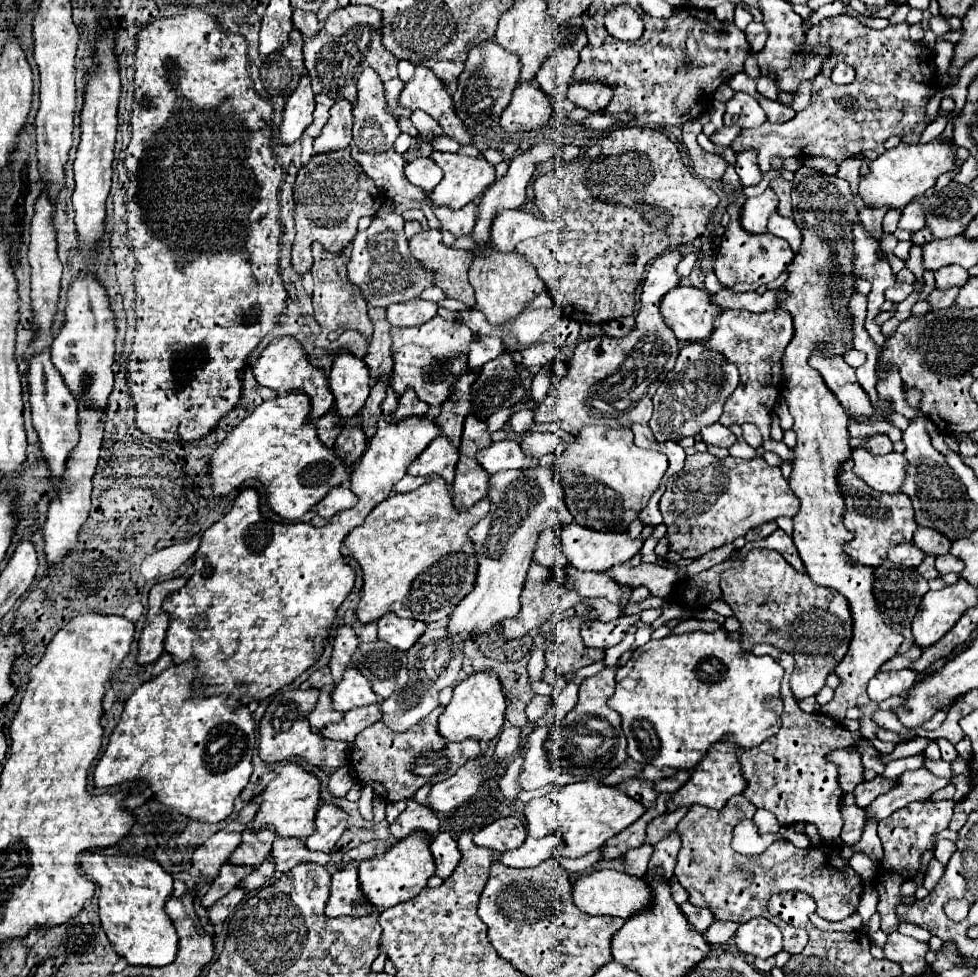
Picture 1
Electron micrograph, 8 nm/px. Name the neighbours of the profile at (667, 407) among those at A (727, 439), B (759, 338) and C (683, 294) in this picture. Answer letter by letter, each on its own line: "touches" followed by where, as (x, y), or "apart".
A: touches (707, 426)
B: touches (729, 362)
C: touches (698, 340)

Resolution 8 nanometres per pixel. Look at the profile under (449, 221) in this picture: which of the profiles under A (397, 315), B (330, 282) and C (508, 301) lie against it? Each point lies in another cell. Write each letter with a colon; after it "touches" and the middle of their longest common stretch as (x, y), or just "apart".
A: apart
B: apart
C: touches (464, 234)

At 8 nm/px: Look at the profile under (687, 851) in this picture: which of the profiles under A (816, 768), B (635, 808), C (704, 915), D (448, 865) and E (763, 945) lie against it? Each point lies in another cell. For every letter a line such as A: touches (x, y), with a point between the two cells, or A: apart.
A: touches (750, 800)
B: apart
C: touches (703, 906)
D: apart
E: touches (758, 916)

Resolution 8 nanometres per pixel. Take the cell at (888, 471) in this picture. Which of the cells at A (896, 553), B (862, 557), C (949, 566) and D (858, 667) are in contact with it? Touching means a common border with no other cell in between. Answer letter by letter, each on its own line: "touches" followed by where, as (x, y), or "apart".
A: apart
B: touches (867, 483)
C: apart
D: touches (850, 447)

